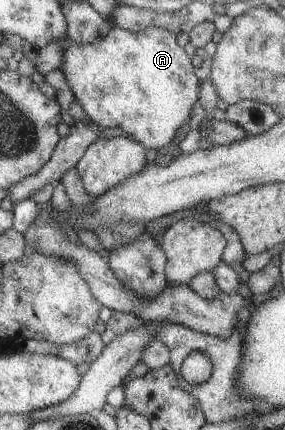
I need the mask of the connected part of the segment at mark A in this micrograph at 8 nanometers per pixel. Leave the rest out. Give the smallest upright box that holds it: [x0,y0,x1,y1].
[61,26,200,150]

